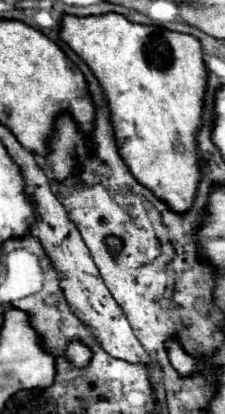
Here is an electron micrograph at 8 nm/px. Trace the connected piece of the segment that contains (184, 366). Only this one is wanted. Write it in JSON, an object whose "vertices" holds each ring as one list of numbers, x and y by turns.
{"vertices":[[170,342,170,362,180,374,192,374,194,370,198,370,198,362,194,362,194,358,186,358,186,354,182,354,182,350,174,346,174,342]]}

